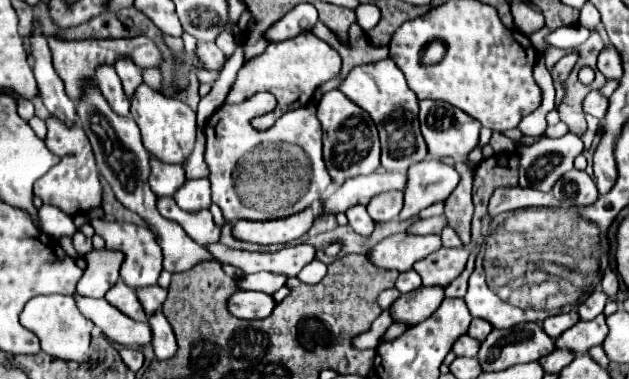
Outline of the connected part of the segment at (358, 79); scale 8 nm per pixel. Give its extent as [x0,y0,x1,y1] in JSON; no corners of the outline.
[340,58,428,172]

